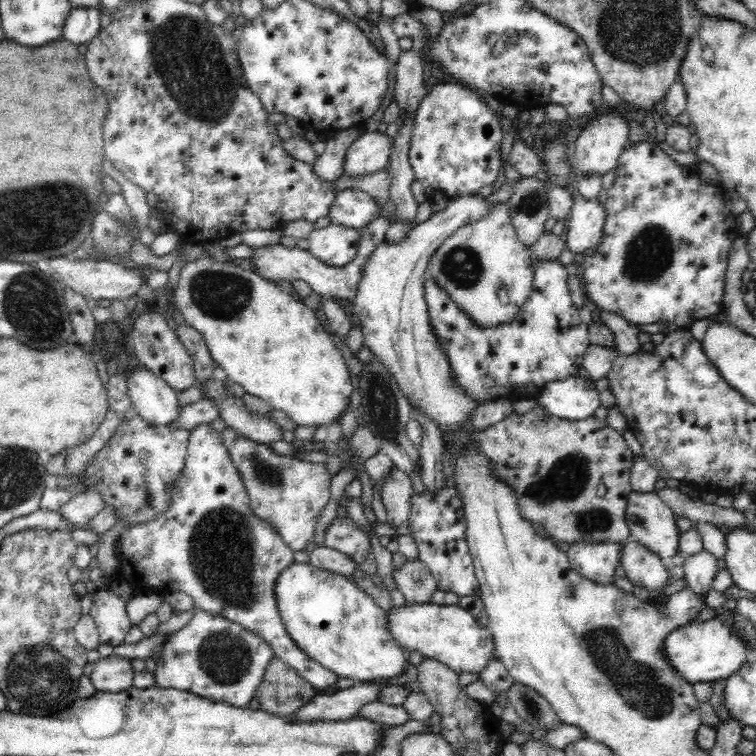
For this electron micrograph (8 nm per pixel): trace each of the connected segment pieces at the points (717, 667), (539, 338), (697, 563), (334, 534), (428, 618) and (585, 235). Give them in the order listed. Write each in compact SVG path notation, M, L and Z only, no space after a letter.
M714 618L676 628L664 636L660 649L664 661L668 661L668 665L676 671L676 675L691 685L697 682L721 681L746 662L746 645L730 629L730 623L722 623Z
M533 254L534 278L532 292L526 304L520 309L513 321L499 327L482 329L468 319L468 315L440 289L434 279L425 280L425 299L427 300L432 330L443 345L451 372L455 380L472 400L486 402L505 398L517 401L525 398L536 399L544 384L557 380L566 380L578 375L578 369L583 366L583 358L589 347L588 325L578 317L579 308L573 303L568 288L567 265L559 261L543 261Z
M702 549L694 558L688 558L680 565L684 568L687 586L700 597L700 604L703 606L706 604L708 592L712 589L712 581L719 570L717 559L711 552Z
M348 513L345 516L336 514L332 518L324 532L324 545L348 556L358 569L372 553L368 535L356 526Z
M434 603L390 606L386 610L386 629L392 641L402 651L410 654L416 651L451 668L456 673L480 672L482 666L494 657L494 641L487 627L480 627L471 611L459 605L446 606Z
M578 192L572 197L570 218L567 220L566 248L582 254L600 244L608 215L603 205L603 197L586 200Z

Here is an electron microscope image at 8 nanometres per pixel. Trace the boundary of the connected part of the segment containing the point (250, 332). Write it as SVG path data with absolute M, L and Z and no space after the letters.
M200 257L195 261L186 263L180 268L179 280L175 288L173 288L172 304L184 317L185 324L202 335L202 339L204 339L208 347L210 356L214 360L219 374L226 374L232 382L242 386L245 394L257 396L266 402L266 404L269 404L271 408L286 412L299 426L321 427L331 424L333 421L338 422L340 412L350 402L349 397L352 394L350 373L348 373L348 365L346 365L343 353L340 352L340 349L330 338L330 335L324 330L314 311L308 308L303 302L300 302L300 300L297 300L292 294L288 294L285 290L282 290L282 287L278 284L262 279L260 275L250 269L244 269L243 266L235 266L227 262L221 263L214 259L208 259L208 257Z

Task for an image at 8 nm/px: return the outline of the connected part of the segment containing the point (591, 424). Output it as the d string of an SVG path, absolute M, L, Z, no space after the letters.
M537 404L532 410L523 414L512 411L501 422L496 422L496 424L485 428L478 434L476 444L478 444L478 449L480 449L482 457L488 457L494 463L496 475L504 480L504 483L516 493L516 499L518 499L518 505L520 505L520 514L534 526L544 526L548 537L554 542L567 542L568 544L572 544L576 540L612 540L624 542L630 540L630 531L628 531L624 510L626 510L628 496L633 492L629 478L635 455L627 446L623 434L610 428L604 419L598 420L598 418L592 416L585 420L562 420L550 415L548 411Z

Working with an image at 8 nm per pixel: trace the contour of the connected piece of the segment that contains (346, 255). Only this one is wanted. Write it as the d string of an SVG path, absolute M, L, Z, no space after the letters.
M330 224L314 229L308 240L308 251L318 260L331 267L341 267L354 260L360 237L356 229Z

